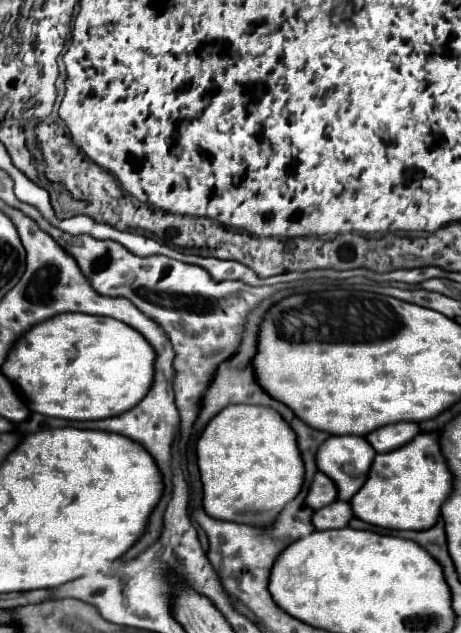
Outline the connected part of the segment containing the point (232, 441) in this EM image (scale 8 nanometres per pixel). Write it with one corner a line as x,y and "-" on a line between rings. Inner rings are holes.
236,404
208,422
196,442
202,480
202,508
210,518
250,526
270,526
300,492
304,464
292,428
270,408

